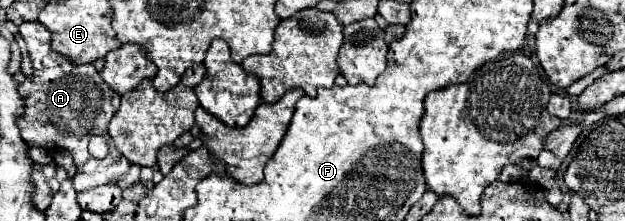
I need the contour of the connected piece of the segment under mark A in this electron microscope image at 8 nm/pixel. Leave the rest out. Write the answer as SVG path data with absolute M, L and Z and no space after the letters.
M23 23L19 25L19 33L25 39L33 61L33 75L19 85L19 93L25 99L25 115L19 119L23 139L31 147L69 151L77 165L77 173L73 177L77 193L117 183L131 169L131 163L113 145L107 157L97 161L89 155L87 143L91 135L103 135L109 139L107 125L117 113L121 97L109 89L93 65L71 65L69 59L57 55L51 49L51 35L41 23Z

